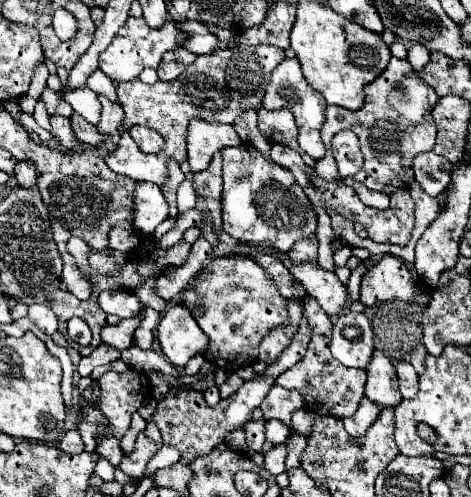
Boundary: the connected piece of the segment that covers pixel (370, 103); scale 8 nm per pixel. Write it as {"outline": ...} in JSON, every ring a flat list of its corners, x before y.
{"outline":[[391,57,387,69,373,83,365,85,365,103,359,111,339,109,335,105,327,107,325,123,321,127,321,137,327,153,317,161,315,171,325,179,339,179,337,165,331,155,331,135,341,129,351,129,359,137,361,151,365,153,363,167,355,177,351,177,351,183,363,183,367,189,375,189,387,195,409,187,413,181,413,157,423,151,431,151,435,145,437,129,431,117,431,109,435,107,437,99,439,97,435,89,419,79,407,59]]}

